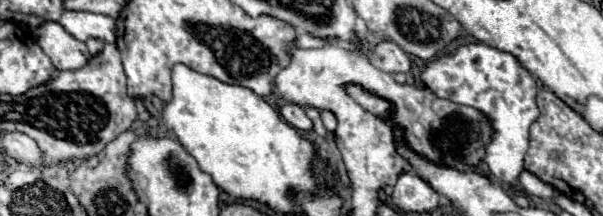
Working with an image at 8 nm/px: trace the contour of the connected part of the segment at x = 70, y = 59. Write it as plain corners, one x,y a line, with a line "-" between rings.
46,22
36,30
36,42
58,70
78,70
90,60
84,42
70,36
58,22

